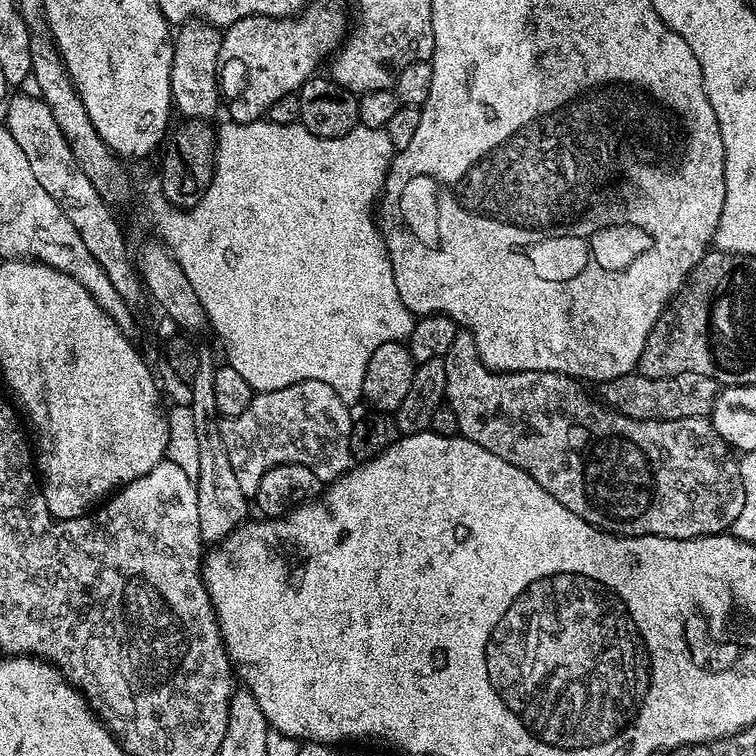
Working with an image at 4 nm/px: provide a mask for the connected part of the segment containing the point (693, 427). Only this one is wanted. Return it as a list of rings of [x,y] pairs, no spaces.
[[[463,330],[457,331],[454,343],[444,355],[446,366],[446,390],[444,391],[446,403],[458,414],[458,433],[470,442],[478,442],[482,450],[490,450],[490,454],[498,454],[498,458],[506,458],[510,466],[518,466],[546,494],[558,498],[566,510],[578,514],[586,522],[590,522],[602,532],[614,532],[617,536],[661,536],[675,540],[693,540],[696,536],[715,536],[724,534],[731,529],[733,522],[742,514],[742,505],[746,502],[746,490],[742,482],[737,461],[730,451],[728,443],[714,430],[708,416],[695,416],[694,418],[674,418],[673,420],[639,420],[623,416],[621,412],[609,410],[595,395],[587,392],[585,385],[575,376],[567,376],[561,372],[496,372],[488,368],[478,354],[478,346],[474,342],[472,333]]]

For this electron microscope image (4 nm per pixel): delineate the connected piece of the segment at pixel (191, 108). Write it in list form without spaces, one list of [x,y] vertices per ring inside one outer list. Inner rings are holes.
[[[188,21],[187,23],[181,25],[177,32],[175,33],[173,39],[173,48],[172,48],[172,64],[171,64],[171,94],[173,107],[177,110],[177,113],[185,119],[213,119],[213,115],[220,110],[220,105],[222,98],[219,94],[219,64],[220,64],[220,52],[221,52],[221,31],[210,24],[205,23],[204,21]]]

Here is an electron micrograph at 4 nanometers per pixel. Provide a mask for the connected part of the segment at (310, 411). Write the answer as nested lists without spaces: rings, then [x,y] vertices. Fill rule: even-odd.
[[[303,380],[282,386],[282,390],[255,393],[242,414],[223,417],[222,442],[226,442],[230,466],[234,466],[245,496],[255,497],[266,470],[279,464],[306,466],[322,482],[337,480],[354,464],[350,450],[352,411],[326,382]]]

